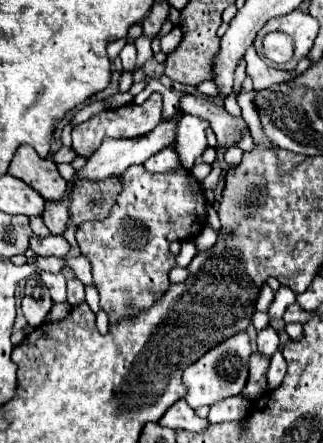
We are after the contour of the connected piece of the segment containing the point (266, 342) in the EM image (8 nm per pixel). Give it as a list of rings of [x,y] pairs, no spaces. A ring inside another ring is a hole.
[[[266,326],[262,332],[258,332],[258,352],[264,354],[264,356],[272,356],[276,350],[278,350],[278,334],[272,326]]]

